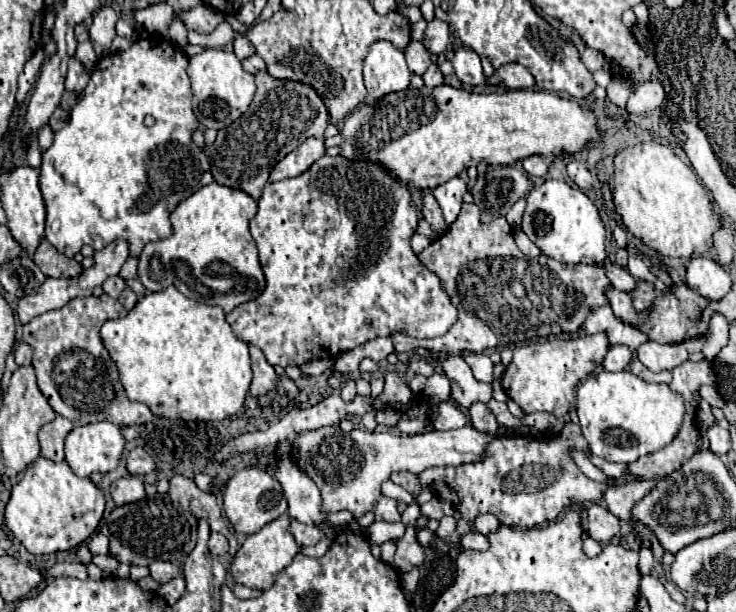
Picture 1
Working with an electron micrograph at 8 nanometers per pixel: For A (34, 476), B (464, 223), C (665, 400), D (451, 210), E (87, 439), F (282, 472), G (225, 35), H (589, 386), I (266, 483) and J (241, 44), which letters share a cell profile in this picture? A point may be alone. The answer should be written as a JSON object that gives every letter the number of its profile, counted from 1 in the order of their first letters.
{"A":1,"B":2,"C":3,"D":4,"E":5,"F":6,"G":7,"H":3,"I":8,"J":9}

